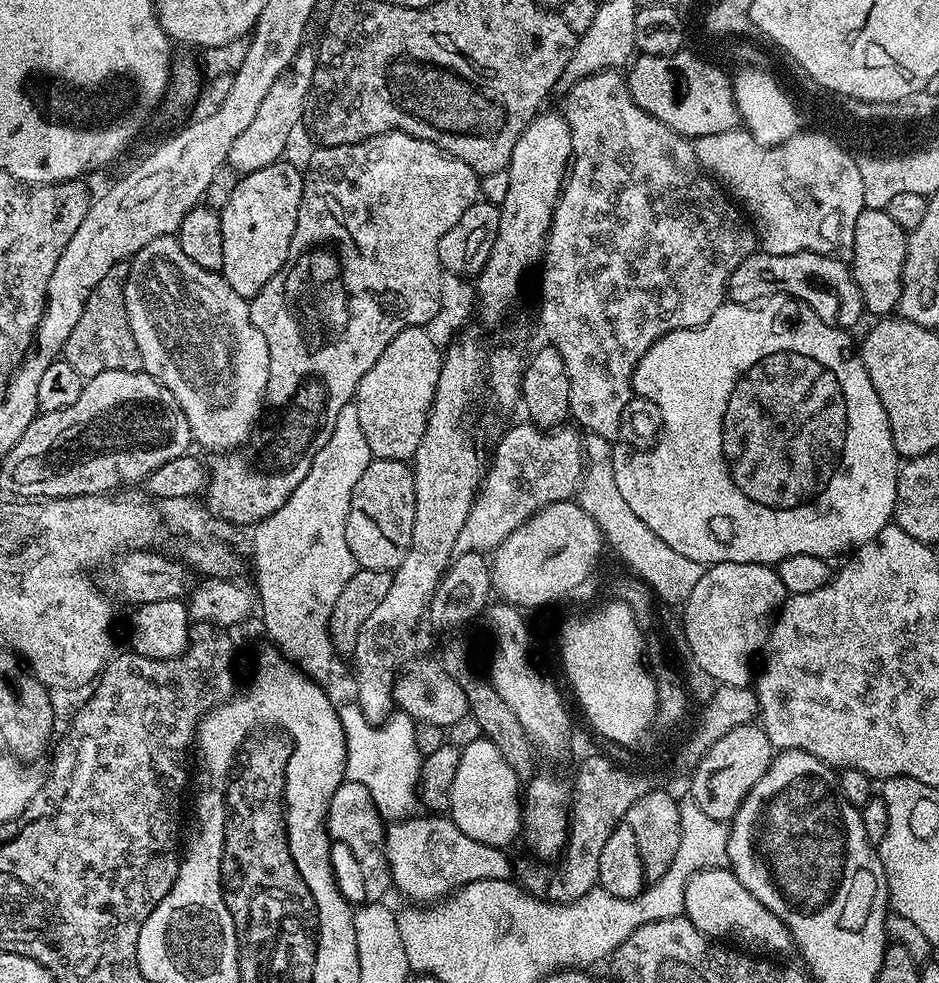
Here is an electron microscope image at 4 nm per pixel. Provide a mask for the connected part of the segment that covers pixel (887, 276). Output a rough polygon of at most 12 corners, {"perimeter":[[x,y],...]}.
{"perimeter":[[863,208],[852,277],[867,315],[888,318],[902,294],[908,233]]}

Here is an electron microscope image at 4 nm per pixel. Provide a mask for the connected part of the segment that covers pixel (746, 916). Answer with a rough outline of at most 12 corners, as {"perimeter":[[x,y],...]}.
{"perimeter":[[727,867],[686,886],[684,915],[709,938],[764,954],[788,927]]}

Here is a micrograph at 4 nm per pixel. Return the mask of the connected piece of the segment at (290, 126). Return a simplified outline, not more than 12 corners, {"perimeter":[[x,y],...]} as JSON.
{"perimeter":[[305,42],[234,138],[237,174],[281,159],[306,116],[316,69]]}

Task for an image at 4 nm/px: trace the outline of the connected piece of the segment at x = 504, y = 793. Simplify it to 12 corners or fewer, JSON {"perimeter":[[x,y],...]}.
{"perimeter":[[494,742],[460,748],[450,818],[507,849],[522,832],[522,782]]}

